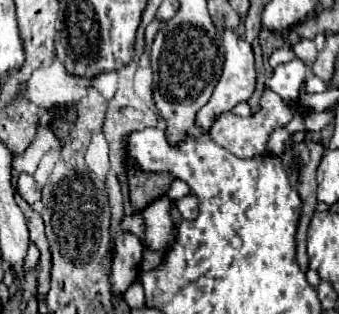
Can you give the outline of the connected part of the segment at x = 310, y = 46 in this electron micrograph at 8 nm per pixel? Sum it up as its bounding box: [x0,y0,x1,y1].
[293,39,317,67]

